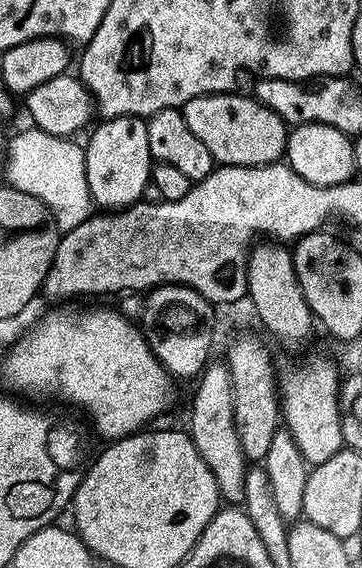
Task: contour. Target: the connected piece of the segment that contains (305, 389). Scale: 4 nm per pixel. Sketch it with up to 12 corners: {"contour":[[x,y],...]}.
{"contour":[[321,355],[279,375],[284,426],[305,462],[345,446],[337,367]]}

